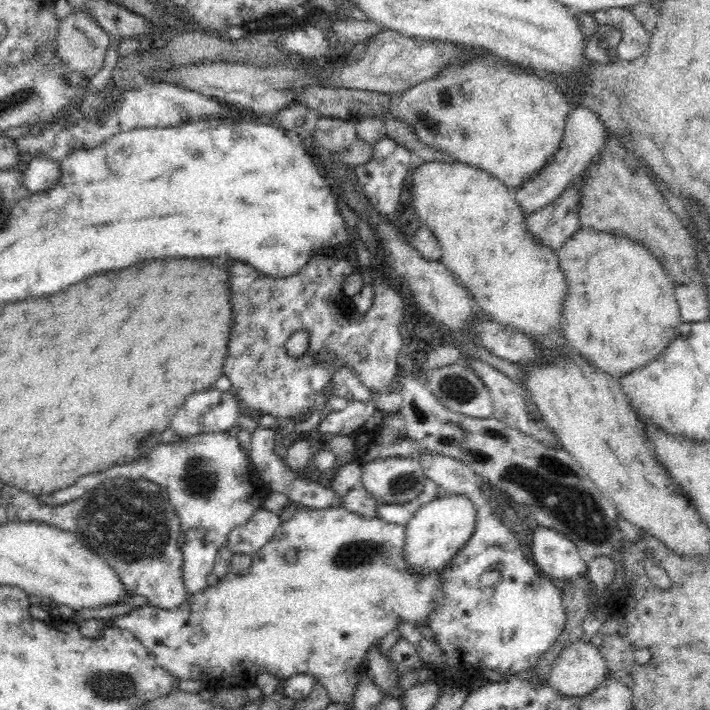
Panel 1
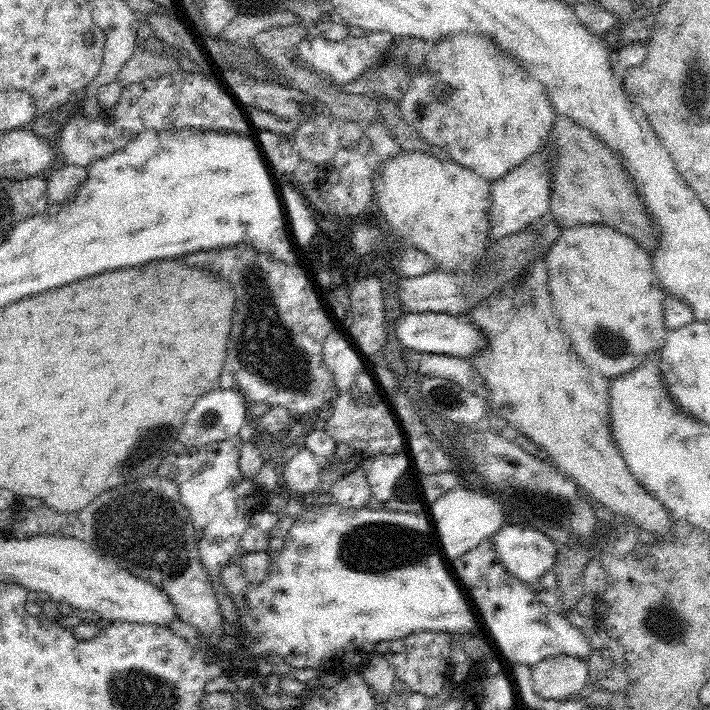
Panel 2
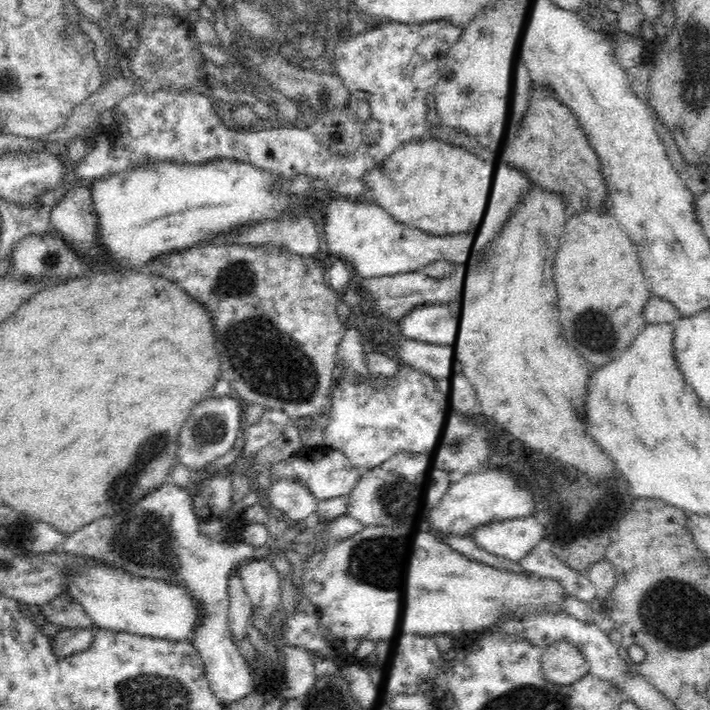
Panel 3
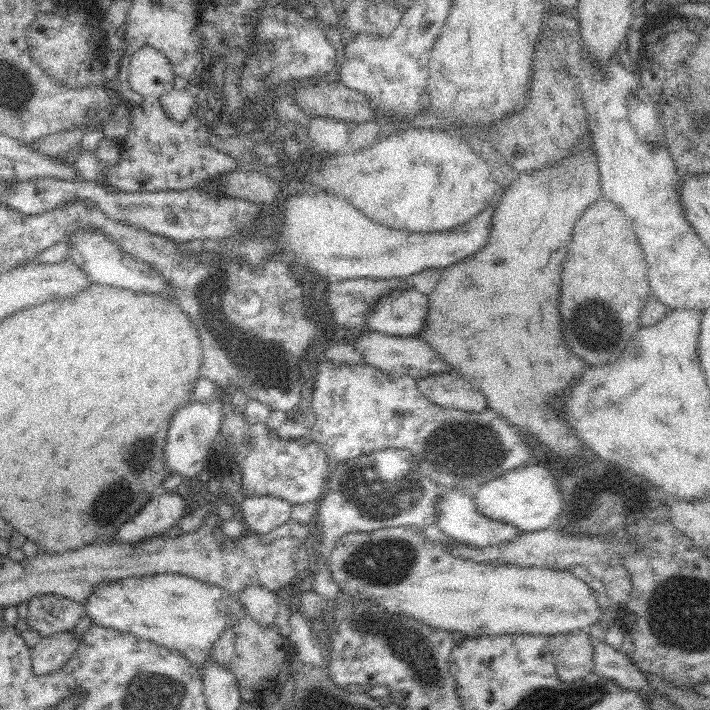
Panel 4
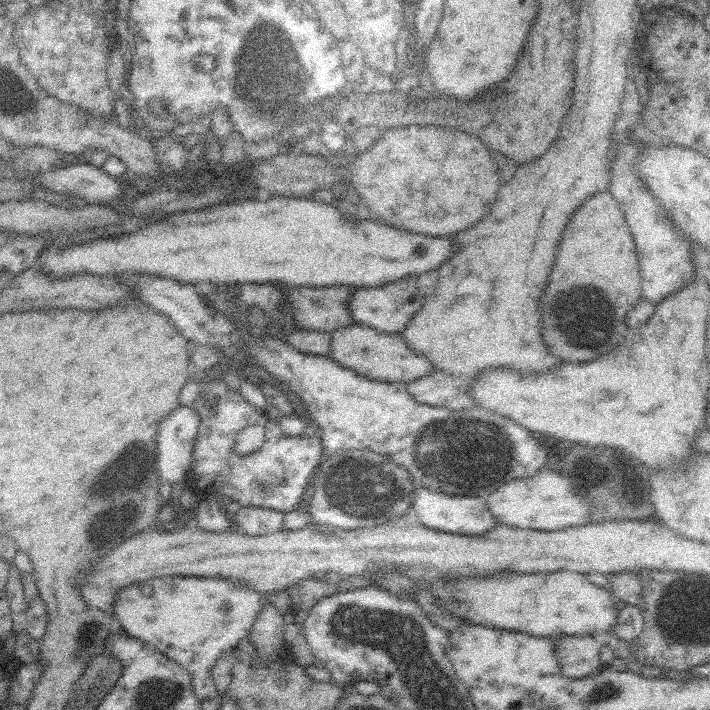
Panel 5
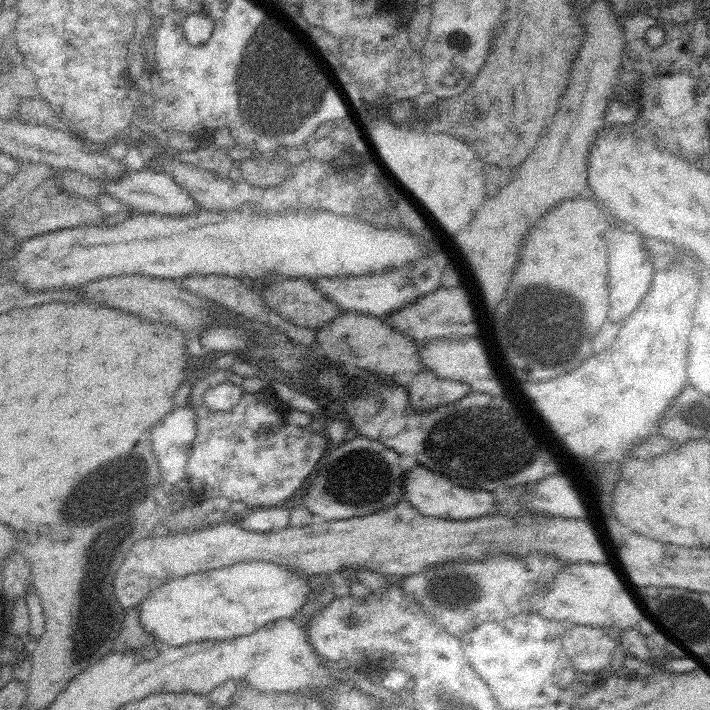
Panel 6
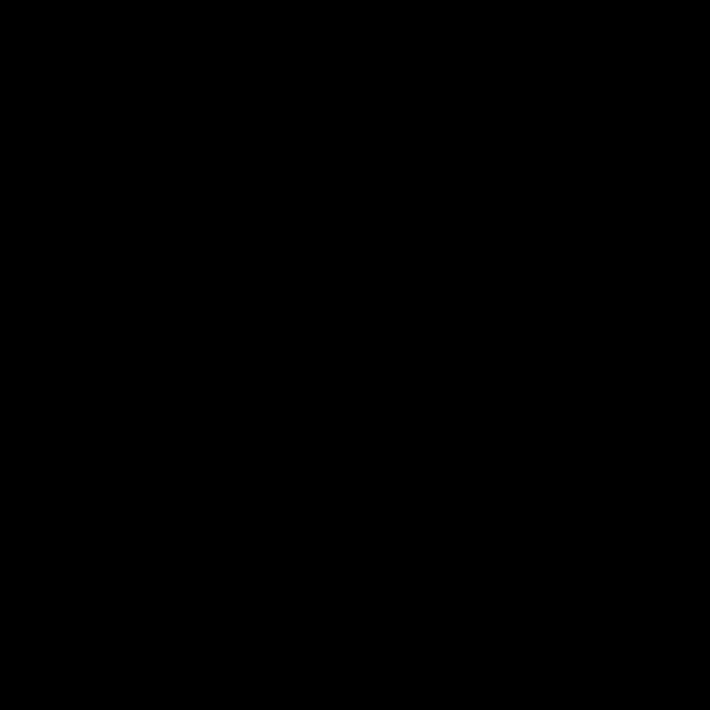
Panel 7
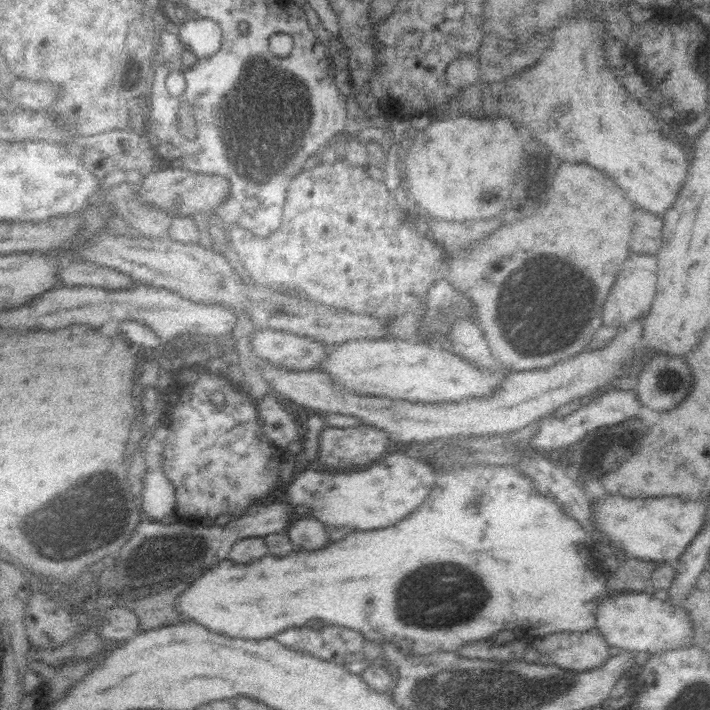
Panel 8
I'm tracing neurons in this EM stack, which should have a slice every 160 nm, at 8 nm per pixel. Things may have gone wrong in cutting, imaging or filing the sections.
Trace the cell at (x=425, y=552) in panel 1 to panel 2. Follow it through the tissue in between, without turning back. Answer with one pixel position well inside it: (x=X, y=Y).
(x=463, y=519)

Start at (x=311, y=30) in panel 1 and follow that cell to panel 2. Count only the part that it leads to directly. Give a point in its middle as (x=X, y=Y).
(x=344, y=62)

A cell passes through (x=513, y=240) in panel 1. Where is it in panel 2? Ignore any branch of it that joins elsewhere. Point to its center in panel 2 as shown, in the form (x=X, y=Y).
(x=438, y=206)

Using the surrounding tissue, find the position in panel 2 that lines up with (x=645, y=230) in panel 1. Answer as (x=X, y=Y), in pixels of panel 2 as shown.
(x=639, y=233)

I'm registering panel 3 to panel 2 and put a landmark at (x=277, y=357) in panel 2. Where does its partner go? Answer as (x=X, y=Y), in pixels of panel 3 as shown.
(x=277, y=365)

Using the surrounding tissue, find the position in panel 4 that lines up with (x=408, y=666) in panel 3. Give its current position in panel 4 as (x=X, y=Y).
(x=424, y=670)

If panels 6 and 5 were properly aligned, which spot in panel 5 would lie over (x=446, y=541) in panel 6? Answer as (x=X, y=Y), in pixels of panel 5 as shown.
(x=432, y=551)

